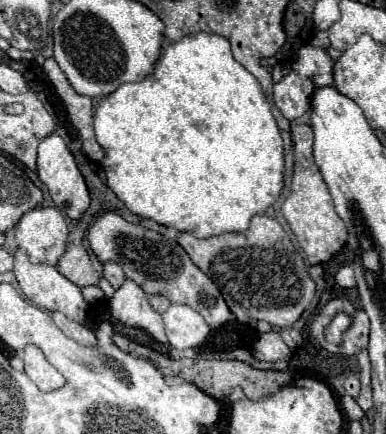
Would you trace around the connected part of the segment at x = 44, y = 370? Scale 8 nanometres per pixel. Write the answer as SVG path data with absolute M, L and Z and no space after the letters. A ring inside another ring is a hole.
M24 347L22 361L26 375L38 385L40 391L54 391L64 385L64 377L48 363L48 359L44 359L44 353L38 347Z

